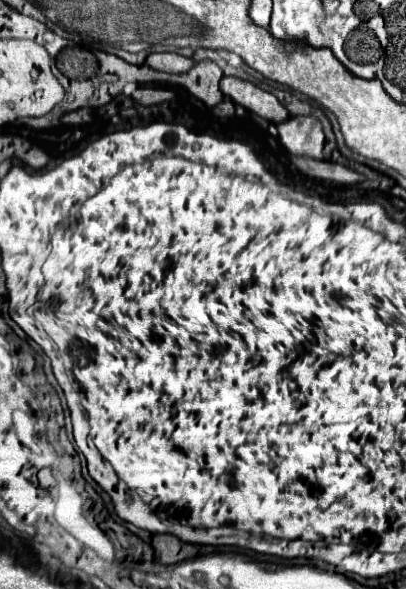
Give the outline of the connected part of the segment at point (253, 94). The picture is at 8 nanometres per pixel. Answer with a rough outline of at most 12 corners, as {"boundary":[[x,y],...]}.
{"boundary":[[222,77],[220,89],[234,103],[282,123],[288,109],[268,91],[238,77]]}

